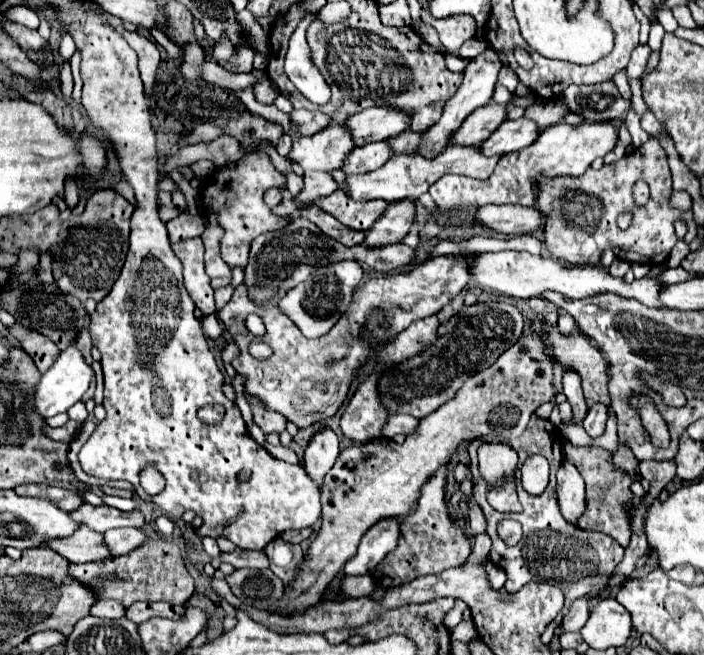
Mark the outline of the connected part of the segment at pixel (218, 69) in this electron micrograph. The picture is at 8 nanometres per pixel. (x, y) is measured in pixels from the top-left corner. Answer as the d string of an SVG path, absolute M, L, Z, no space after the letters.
M206 62L202 66L202 78L208 84L218 84L224 88L246 88L246 86L254 86L256 78L252 72L248 74L232 74L228 70L224 70L222 66L218 66L216 62Z

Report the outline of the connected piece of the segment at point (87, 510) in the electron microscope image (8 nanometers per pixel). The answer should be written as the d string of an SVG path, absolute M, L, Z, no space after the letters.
M82 504L78 510L70 512L70 516L76 522L82 522L86 526L90 526L92 530L98 532L106 532L108 528L124 528L124 526L134 526L134 528L142 528L146 518L142 514L142 510L132 510L132 512L122 512L116 508L108 508L108 506L92 506L92 504Z

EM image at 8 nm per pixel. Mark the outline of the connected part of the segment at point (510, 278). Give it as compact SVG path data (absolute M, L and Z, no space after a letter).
M516 250L478 254L478 258L474 260L474 264L470 268L470 276L482 288L490 288L504 296L514 296L514 298L524 298L524 300L528 300L532 296L542 296L546 290L552 290L552 292L558 292L558 294L564 294L564 296L576 298L576 300L610 292L610 294L618 294L622 298L634 298L648 308L666 308L658 298L664 288L664 284L658 282L658 278L644 276L644 278L636 278L632 284L626 284L624 278L610 276L610 272L598 264L566 268L550 256L534 256L528 252L516 252Z

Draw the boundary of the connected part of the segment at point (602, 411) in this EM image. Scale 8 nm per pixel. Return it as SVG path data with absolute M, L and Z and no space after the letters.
M598 404L598 406L592 406L582 422L586 434L590 438L598 438L602 432L604 432L604 426L606 426L606 420L608 420L608 408Z

